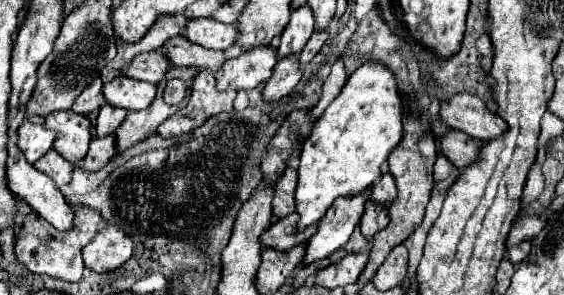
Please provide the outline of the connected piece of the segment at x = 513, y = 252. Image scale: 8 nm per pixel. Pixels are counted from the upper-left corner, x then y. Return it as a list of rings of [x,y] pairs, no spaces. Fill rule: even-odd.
[[[520,242],[520,244],[510,246],[510,248],[506,250],[508,260],[510,260],[512,264],[518,264],[522,258],[526,258],[526,254],[528,254],[528,252],[530,252],[530,242]]]

